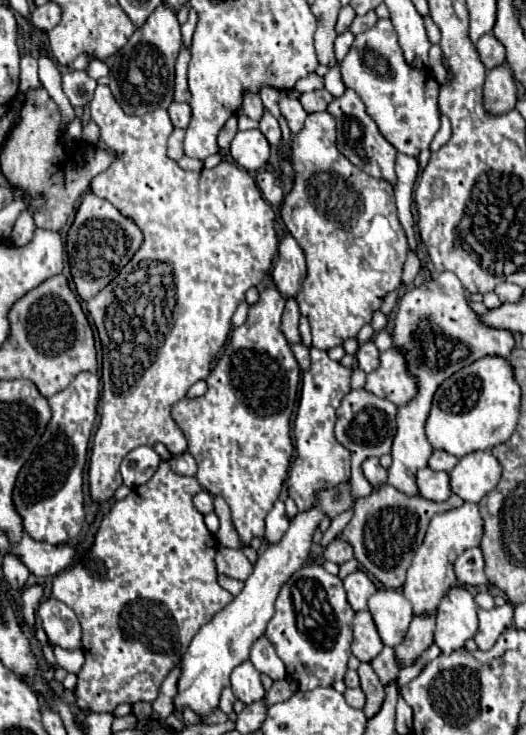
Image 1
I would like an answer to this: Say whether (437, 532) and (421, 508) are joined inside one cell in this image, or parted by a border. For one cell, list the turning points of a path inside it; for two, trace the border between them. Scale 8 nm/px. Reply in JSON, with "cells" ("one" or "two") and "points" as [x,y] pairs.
{"cells":"two","points":[[401,590],[407,577],[408,569],[411,567],[412,559],[423,543],[432,517],[441,512],[461,507],[465,502]]}

